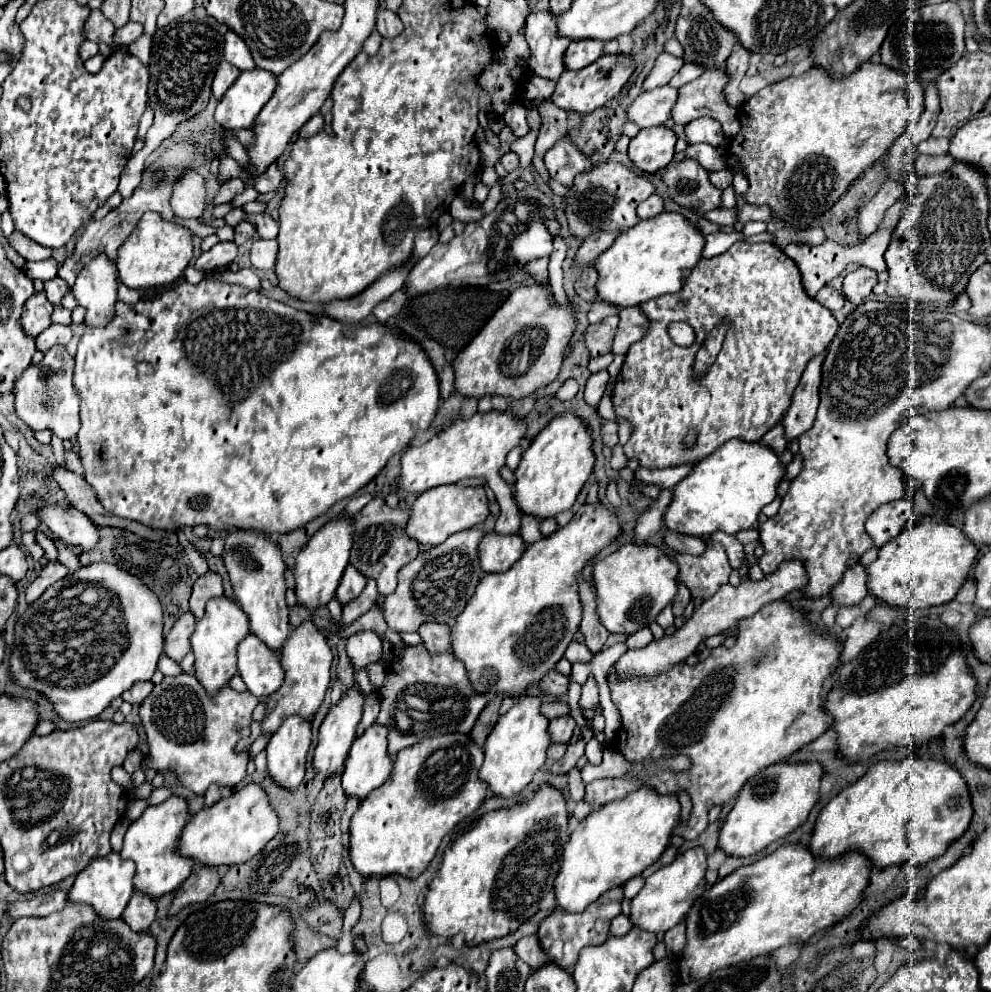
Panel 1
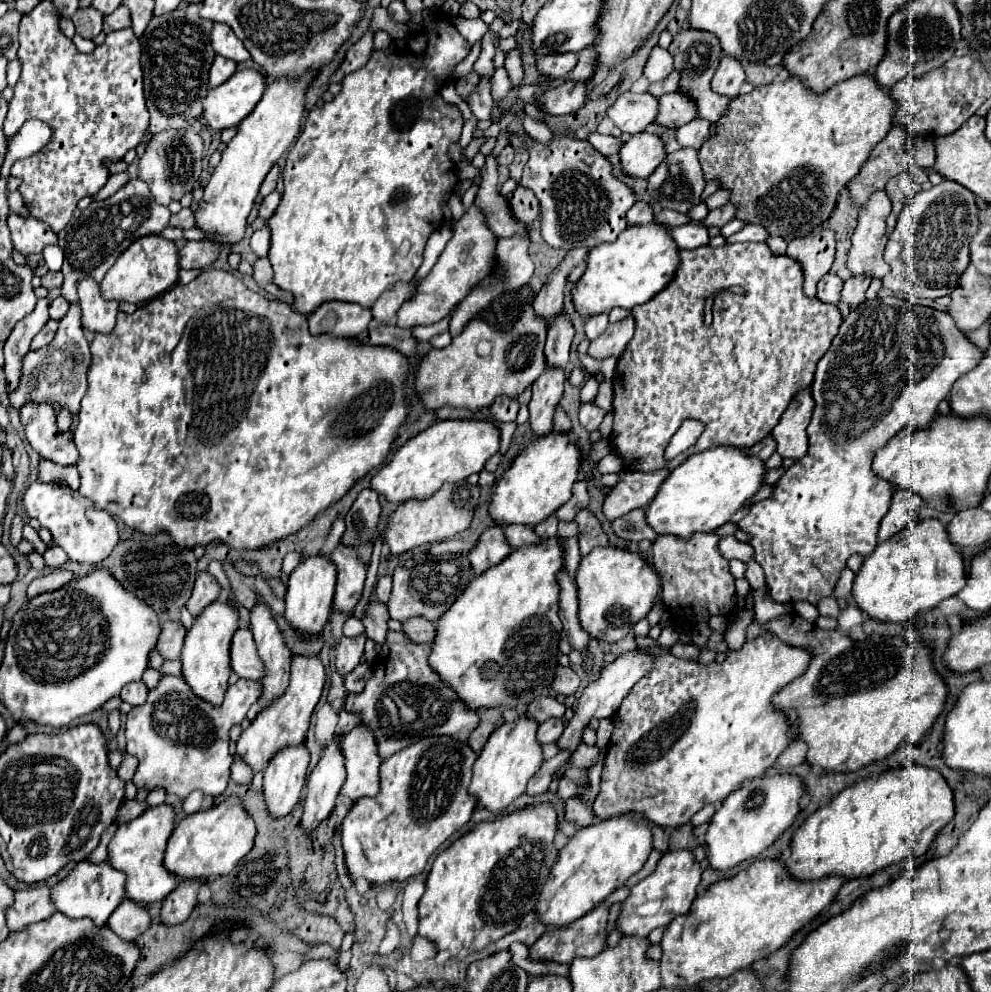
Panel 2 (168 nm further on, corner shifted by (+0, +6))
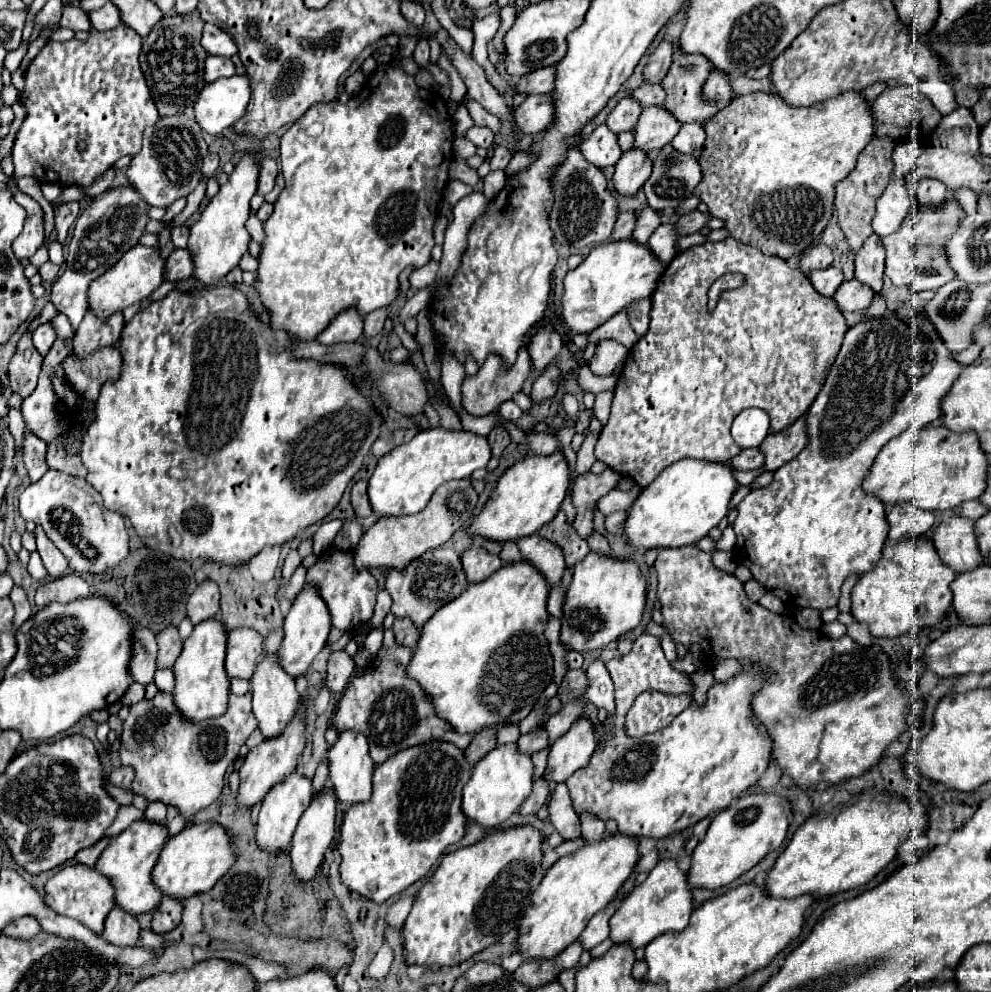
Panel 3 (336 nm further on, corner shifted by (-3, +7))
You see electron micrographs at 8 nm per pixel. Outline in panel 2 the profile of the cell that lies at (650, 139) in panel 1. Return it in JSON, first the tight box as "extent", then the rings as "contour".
{"extent":[619,133,665,179],"contour":[[[637,133],[621,147],[619,157],[621,157],[621,171],[625,175],[647,179],[665,159],[663,141],[659,139],[659,135]]]}

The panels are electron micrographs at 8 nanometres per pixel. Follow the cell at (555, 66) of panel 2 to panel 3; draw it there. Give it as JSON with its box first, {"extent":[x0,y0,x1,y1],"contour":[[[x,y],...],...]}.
{"extent":[518,64,554,94],"contour":[[[554,64],[522,76],[522,80],[518,82],[518,92],[544,94],[552,92],[552,86],[554,86]]]}

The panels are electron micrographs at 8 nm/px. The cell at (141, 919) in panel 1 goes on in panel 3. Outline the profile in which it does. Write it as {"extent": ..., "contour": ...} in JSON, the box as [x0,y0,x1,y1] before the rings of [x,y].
{"extent":[102,906,140,946],"contour":[[[116,906],[106,916],[106,928],[102,932],[102,938],[114,946],[136,946],[140,940],[140,924],[134,914],[124,912],[120,906]]]}

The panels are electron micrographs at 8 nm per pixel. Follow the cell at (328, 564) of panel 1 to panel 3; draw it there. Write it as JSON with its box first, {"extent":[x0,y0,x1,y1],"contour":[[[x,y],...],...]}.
{"extent":[278,586,332,678],"contour":[[[304,586],[300,594],[294,598],[288,616],[284,618],[284,640],[278,650],[278,658],[290,676],[296,678],[300,674],[306,674],[316,654],[324,648],[330,628],[332,628],[330,614],[328,614],[326,602],[322,600],[320,592],[316,590],[316,586]]]}

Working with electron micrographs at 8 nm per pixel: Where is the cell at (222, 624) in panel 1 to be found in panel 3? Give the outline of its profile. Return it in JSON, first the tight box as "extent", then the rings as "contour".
{"extent":[174,618,230,720],"contour":[[[210,618],[202,624],[194,626],[194,632],[184,642],[184,650],[174,664],[176,688],[174,688],[174,702],[178,710],[190,720],[204,720],[216,718],[226,712],[228,694],[230,694],[230,678],[224,670],[226,658],[226,638],[228,632],[222,628],[222,620]]]}

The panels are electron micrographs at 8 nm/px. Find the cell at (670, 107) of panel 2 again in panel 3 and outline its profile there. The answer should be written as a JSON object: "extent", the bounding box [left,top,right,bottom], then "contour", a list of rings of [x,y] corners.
{"extent":[634,106,680,152],"contour":[[[662,106],[644,108],[634,128],[634,134],[636,134],[634,148],[642,148],[646,152],[662,148],[674,140],[678,130],[680,130],[680,122],[674,120],[674,116],[666,112],[666,108]]]}

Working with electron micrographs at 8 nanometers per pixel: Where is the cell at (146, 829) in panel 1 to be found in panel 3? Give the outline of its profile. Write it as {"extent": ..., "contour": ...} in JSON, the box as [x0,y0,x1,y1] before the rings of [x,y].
{"extent":[94,820,168,916],"contour":[[[136,820],[110,842],[110,846],[100,854],[94,866],[100,874],[112,880],[116,888],[114,896],[116,904],[134,916],[154,910],[162,898],[162,892],[158,892],[158,886],[152,880],[152,870],[158,862],[160,850],[164,848],[166,840],[168,840],[168,828],[164,824],[150,820]]]}

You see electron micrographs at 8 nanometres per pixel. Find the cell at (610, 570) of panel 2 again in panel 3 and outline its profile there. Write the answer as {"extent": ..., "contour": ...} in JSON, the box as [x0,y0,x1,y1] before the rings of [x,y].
{"extent":[560,552,646,652],"contour":[[[590,552],[574,566],[572,584],[568,586],[564,598],[564,622],[560,640],[564,646],[578,652],[602,648],[640,624],[644,604],[646,580],[634,560],[620,560],[614,556]]]}

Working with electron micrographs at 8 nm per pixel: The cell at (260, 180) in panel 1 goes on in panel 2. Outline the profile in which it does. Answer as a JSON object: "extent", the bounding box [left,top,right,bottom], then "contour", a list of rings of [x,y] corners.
{"extent":[259,165,279,197],"contour":[[[273,165],[271,171],[267,173],[267,177],[265,177],[265,181],[263,181],[259,193],[265,197],[265,195],[269,195],[271,191],[275,191],[275,187],[277,187],[277,179],[279,179],[279,165]]]}

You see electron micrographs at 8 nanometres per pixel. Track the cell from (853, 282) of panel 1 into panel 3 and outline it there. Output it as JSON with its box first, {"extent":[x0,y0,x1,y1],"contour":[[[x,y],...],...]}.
{"extent":[834,280,874,312],"contour":[[[848,280],[836,290],[834,300],[838,302],[842,312],[864,312],[870,306],[872,296],[874,296],[874,292],[870,292],[870,288],[866,288],[866,284],[858,282],[858,280]]]}

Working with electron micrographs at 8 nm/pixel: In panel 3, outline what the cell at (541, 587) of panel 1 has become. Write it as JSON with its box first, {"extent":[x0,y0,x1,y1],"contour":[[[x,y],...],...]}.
{"extent":[408,562,554,732],"contour":[[[532,562],[504,564],[494,576],[490,576],[490,580],[470,584],[458,600],[446,604],[446,608],[436,612],[422,628],[422,638],[408,664],[408,676],[412,676],[426,694],[434,696],[436,712],[456,732],[478,732],[484,726],[520,722],[540,700],[542,692],[554,678],[554,660],[544,636],[550,618],[546,610],[548,594],[550,586]]]}

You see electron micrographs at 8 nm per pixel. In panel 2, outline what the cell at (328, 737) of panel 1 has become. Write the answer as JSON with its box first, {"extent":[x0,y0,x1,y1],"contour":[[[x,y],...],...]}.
{"extent":[299,737,343,835],"contour":[[[335,737],[335,741],[323,747],[321,759],[305,785],[305,795],[301,801],[303,813],[299,821],[299,827],[305,835],[309,835],[323,819],[329,817],[343,781],[343,753],[339,753],[339,737]]]}

